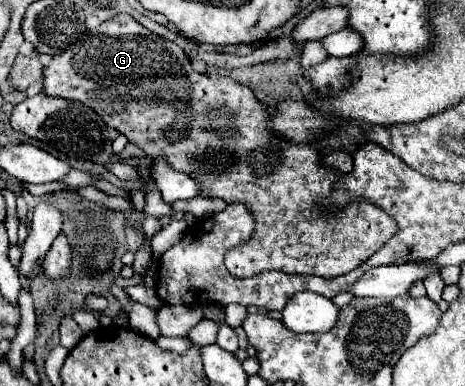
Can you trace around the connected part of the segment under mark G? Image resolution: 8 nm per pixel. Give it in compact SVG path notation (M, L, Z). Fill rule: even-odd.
M113 16L97 30L87 32L79 42L53 56L53 60L43 68L43 94L51 98L77 100L89 106L105 120L107 126L115 128L127 136L129 142L143 148L147 156L163 156L175 170L189 174L201 186L205 196L223 198L227 204L245 204L255 214L257 228L247 242L227 250L225 254L225 266L237 278L255 276L265 270L315 274L325 278L341 276L357 268L397 234L397 222L369 202L353 202L337 214L319 210L317 204L329 204L331 190L337 188L339 182L339 172L319 164L313 144L309 144L309 148L295 148L295 144L273 136L267 130L271 110L257 102L247 86L229 78L213 80L195 72L185 52L177 44L149 32L133 16ZM205 152L231 152L235 160L231 166L221 170L203 168L197 158ZM285 192L289 198L283 196Z

